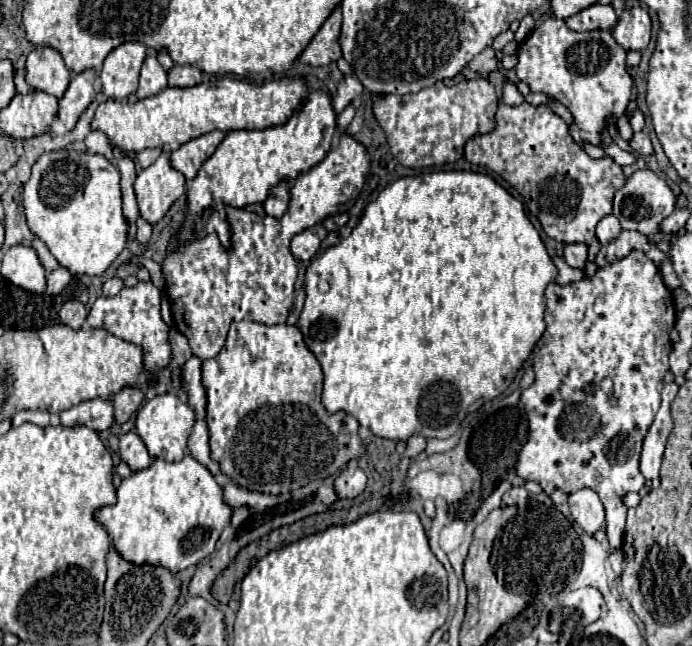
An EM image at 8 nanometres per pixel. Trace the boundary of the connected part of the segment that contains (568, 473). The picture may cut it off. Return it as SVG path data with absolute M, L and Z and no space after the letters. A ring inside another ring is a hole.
M633 250L629 256L599 268L591 278L585 276L567 286L551 282L545 290L545 304L547 330L535 352L535 382L521 392L529 420L529 440L517 458L517 476L537 482L547 494L555 488L565 494L581 488L595 490L605 506L609 544L621 548L627 520L627 508L621 498L627 492L639 492L645 484L639 472L639 454L643 438L661 406L663 378L669 372L669 354L673 348L669 332L675 326L671 290L663 284L655 262L645 252ZM603 378L613 380L609 394L601 390ZM589 430L595 430L591 438Z

